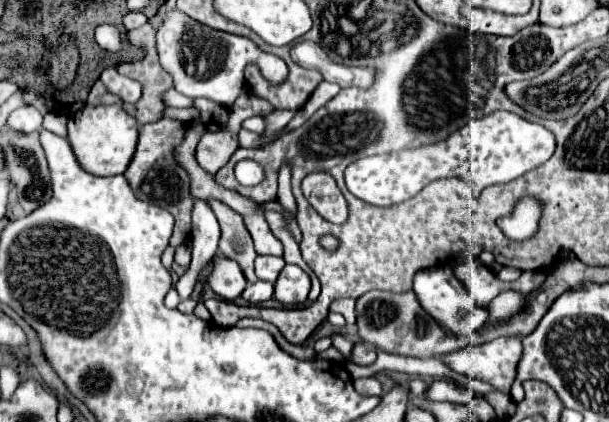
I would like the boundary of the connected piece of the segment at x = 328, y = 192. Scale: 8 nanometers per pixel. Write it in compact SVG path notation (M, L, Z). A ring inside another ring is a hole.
M311 173L303 179L301 189L313 209L327 221L343 223L347 219L347 201L331 175Z

